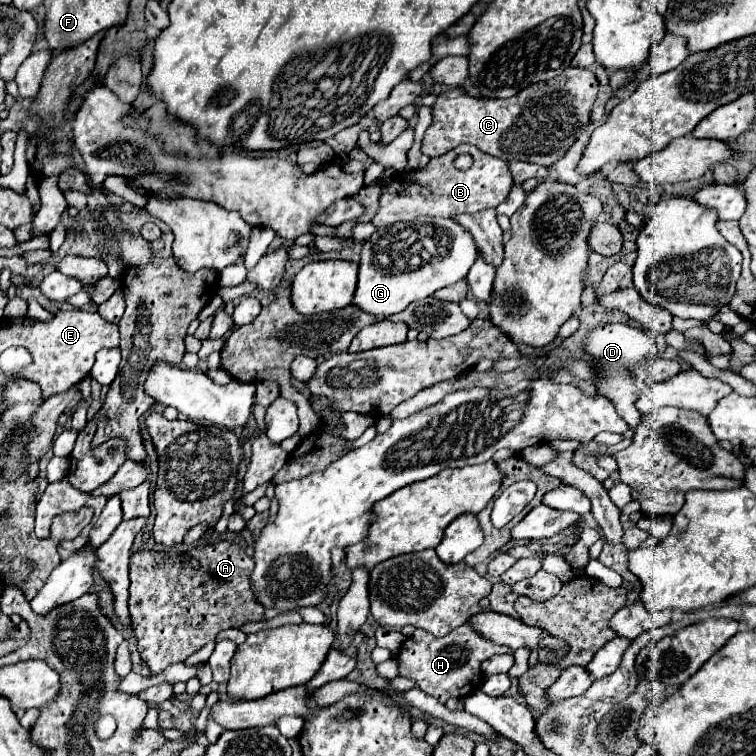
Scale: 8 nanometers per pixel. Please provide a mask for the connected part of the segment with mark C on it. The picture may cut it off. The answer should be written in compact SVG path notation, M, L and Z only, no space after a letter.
M568 67L564 69L564 73L550 81L534 83L510 99L474 99L464 95L464 91L460 89L450 89L440 93L432 105L432 125L424 133L422 153L428 157L440 157L462 143L470 143L478 147L482 153L488 153L504 161L528 161L550 167L556 159L560 159L566 153L568 145L572 145L580 131L588 125L596 95L598 79L592 71L578 67Z

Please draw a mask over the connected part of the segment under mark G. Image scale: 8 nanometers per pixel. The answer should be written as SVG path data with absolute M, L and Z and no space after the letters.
M422 217L420 221L416 221L416 225L422 225L422 235L424 241L422 245L440 245L446 249L448 255L436 255L430 259L430 263L422 263L414 271L406 271L406 273L390 273L390 269L380 269L374 265L372 257L374 257L374 243L372 239L368 239L362 245L362 253L360 253L360 271L358 271L358 287L352 299L352 305L362 309L364 313L370 313L378 319L386 319L390 315L396 315L400 311L404 311L410 303L420 301L422 297L430 297L434 291L448 287L460 279L464 279L472 267L472 263L478 257L478 247L474 245L474 237L462 227L458 225L454 219L444 219L444 217Z

